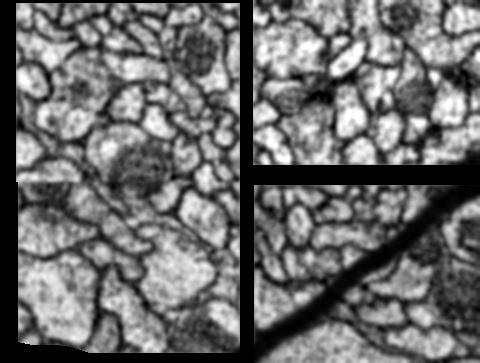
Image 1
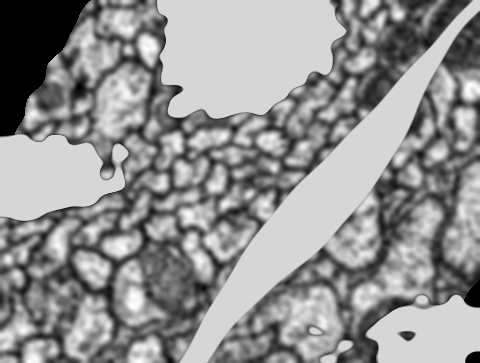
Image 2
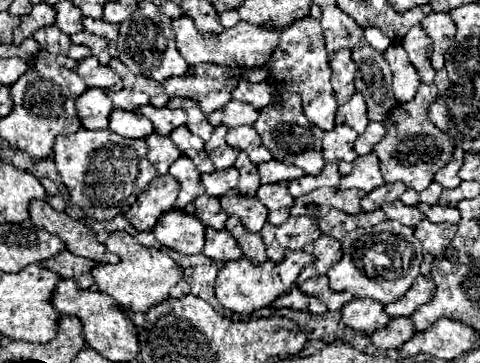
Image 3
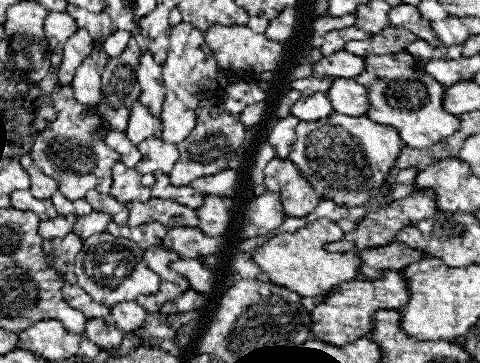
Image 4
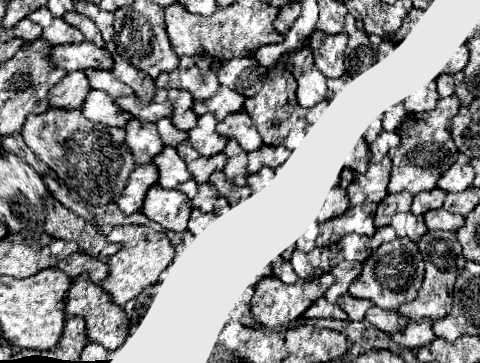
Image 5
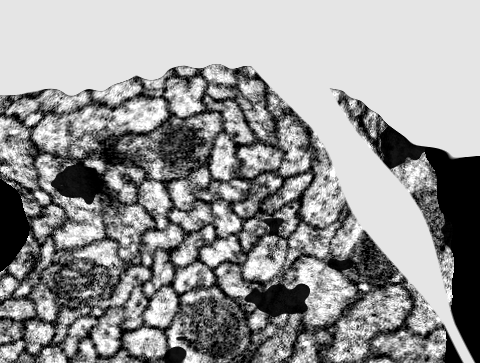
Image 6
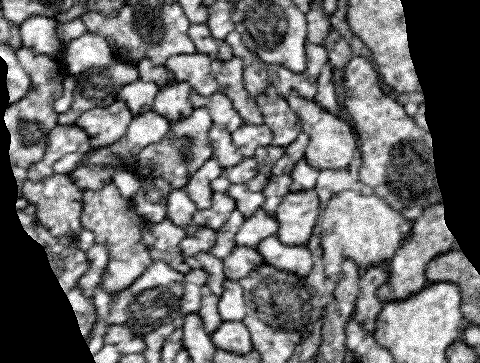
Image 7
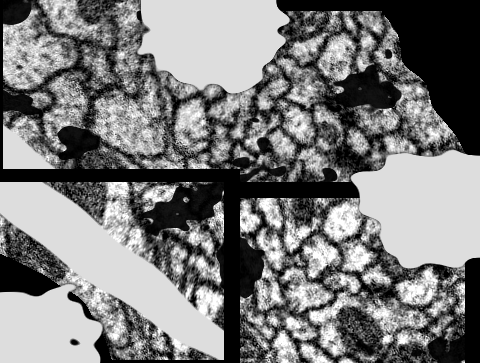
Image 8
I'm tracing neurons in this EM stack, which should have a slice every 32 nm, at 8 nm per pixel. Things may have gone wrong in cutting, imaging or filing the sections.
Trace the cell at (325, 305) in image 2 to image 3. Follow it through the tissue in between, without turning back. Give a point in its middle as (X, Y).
(144, 277)

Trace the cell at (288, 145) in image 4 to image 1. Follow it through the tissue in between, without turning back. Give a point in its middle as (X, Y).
(185, 153)

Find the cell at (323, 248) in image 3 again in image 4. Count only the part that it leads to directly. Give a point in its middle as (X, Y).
(156, 259)

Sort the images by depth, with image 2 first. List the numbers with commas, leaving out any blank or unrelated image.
2, 1, 5, 7, 8, 6, 4, 3

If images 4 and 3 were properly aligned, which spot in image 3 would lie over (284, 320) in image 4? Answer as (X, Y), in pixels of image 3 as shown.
(163, 341)

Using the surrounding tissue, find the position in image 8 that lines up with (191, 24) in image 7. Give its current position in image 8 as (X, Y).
(314, 341)

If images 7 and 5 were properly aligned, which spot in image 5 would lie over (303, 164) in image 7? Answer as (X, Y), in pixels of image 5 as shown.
(266, 274)

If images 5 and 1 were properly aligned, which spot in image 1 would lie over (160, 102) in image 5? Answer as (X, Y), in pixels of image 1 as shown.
(206, 118)

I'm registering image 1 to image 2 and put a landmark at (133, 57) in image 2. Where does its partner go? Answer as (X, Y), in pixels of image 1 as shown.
(335, 48)

